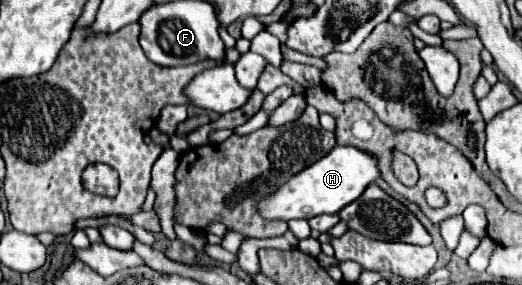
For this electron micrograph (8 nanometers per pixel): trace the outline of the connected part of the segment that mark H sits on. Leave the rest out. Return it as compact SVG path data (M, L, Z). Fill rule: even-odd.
M335 146L327 156L323 156L319 162L311 164L309 168L301 170L301 174L295 174L285 184L277 186L273 192L265 194L257 202L257 212L265 220L297 220L297 218L313 218L319 214L337 214L343 206L357 200L365 186L369 186L375 178L379 178L377 160L361 152L353 146Z

